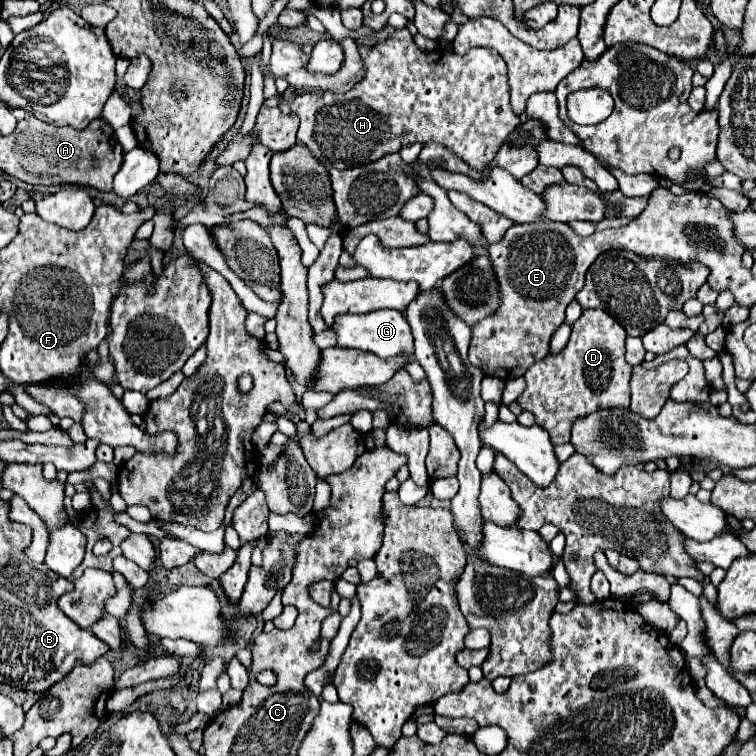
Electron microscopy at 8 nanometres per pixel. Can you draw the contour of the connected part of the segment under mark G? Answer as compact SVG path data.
M376 310L376 312L362 314L362 316L354 316L354 314L338 316L336 324L332 328L338 336L338 346L342 346L342 348L366 350L380 358L392 358L398 354L414 356L414 338L412 338L408 320L398 310Z

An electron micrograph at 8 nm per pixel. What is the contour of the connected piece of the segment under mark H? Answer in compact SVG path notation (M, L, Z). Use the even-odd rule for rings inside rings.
M402 28L402 30L394 30L394 34L390 36L384 42L376 44L374 48L362 48L360 54L364 56L364 64L366 64L366 78L352 90L352 92L346 92L346 94L328 94L328 92L304 92L304 94L298 94L294 100L292 100L292 106L290 110L294 114L298 114L300 118L300 128L298 128L298 140L312 152L312 156L324 164L326 168L338 168L338 170L346 170L346 168L352 168L352 166L360 166L360 164L368 164L368 162L374 162L378 160L380 156L386 156L386 154L392 154L392 152L400 152L404 146L410 146L414 142L422 142L426 144L428 140L436 140L438 144L446 146L448 150L456 152L468 166L480 170L484 168L498 152L500 144L504 144L506 136L512 134L512 130L520 124L520 118L512 112L510 108L510 100L508 100L508 76L506 76L506 64L502 60L502 56L494 50L494 48L472 48L468 50L464 56L458 56L454 54L452 50L432 50L430 54L420 50L412 38L412 34Z

